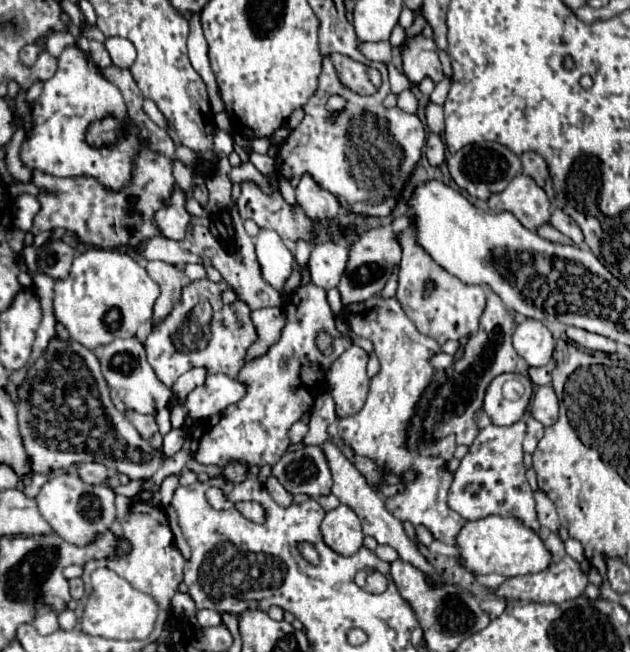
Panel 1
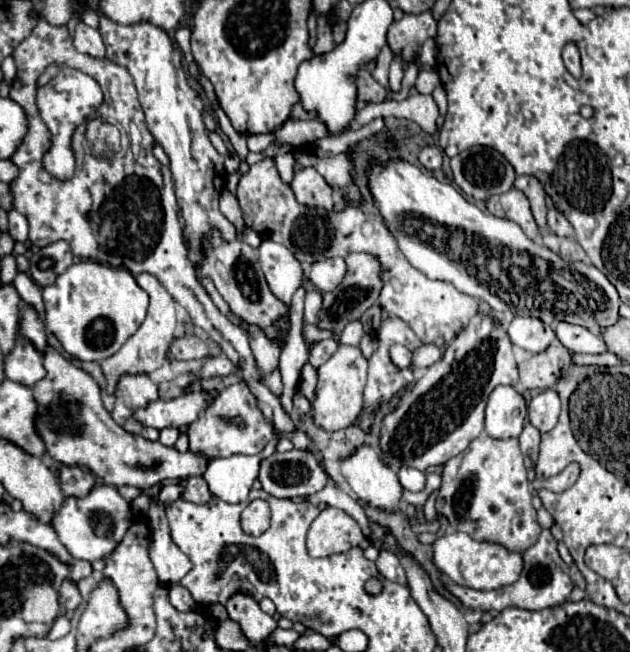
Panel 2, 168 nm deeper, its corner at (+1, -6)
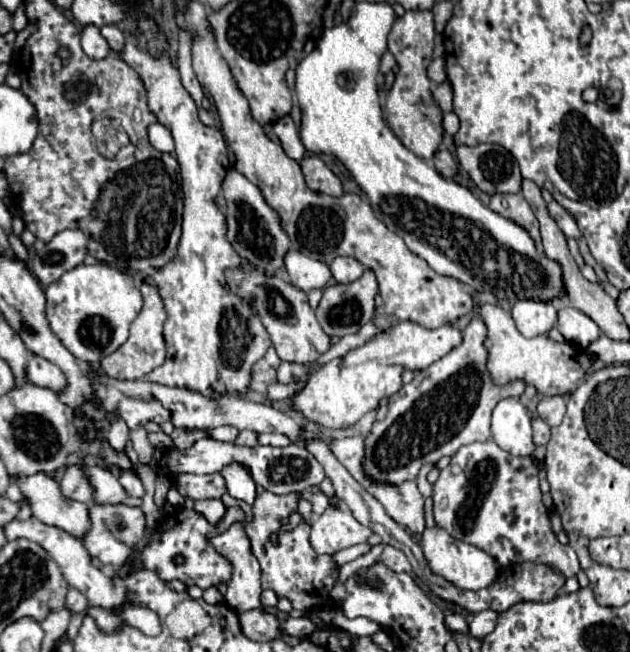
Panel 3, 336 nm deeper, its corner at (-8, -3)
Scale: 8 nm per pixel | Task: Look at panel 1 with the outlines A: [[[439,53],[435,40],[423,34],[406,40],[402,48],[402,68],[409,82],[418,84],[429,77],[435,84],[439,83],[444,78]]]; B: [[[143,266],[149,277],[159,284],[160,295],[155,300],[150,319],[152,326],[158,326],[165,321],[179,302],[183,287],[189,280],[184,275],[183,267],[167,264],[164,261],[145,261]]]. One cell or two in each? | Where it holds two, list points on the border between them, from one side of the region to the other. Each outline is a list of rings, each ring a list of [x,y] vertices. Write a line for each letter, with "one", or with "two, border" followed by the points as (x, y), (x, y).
A: one
B: one

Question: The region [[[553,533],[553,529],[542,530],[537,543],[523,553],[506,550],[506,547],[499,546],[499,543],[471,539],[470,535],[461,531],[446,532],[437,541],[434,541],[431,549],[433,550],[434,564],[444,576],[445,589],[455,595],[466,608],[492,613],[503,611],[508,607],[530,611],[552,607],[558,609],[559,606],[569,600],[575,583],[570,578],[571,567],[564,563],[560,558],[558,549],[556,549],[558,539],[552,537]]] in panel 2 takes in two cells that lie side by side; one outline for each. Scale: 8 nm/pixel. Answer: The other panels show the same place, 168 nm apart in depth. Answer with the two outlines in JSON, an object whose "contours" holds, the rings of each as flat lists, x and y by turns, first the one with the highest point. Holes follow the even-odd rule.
{"contours":[[[553,529,542,530,537,543,523,552,522,574,516,583,505,585,505,587,500,587,499,589,484,591,455,584,444,577,445,589,455,595,466,608,469,607,483,612,497,613,508,607,530,611,539,611,552,607,557,607,558,609,559,606,569,600,572,590,575,588,575,583,570,578,571,567,564,563,560,558,558,549,556,549,558,539,557,537,552,537,553,533]],[[458,531,445,533,431,545,433,560,445,578,455,584,488,591,516,583,523,569,523,553,509,551,499,543,478,541]]]}

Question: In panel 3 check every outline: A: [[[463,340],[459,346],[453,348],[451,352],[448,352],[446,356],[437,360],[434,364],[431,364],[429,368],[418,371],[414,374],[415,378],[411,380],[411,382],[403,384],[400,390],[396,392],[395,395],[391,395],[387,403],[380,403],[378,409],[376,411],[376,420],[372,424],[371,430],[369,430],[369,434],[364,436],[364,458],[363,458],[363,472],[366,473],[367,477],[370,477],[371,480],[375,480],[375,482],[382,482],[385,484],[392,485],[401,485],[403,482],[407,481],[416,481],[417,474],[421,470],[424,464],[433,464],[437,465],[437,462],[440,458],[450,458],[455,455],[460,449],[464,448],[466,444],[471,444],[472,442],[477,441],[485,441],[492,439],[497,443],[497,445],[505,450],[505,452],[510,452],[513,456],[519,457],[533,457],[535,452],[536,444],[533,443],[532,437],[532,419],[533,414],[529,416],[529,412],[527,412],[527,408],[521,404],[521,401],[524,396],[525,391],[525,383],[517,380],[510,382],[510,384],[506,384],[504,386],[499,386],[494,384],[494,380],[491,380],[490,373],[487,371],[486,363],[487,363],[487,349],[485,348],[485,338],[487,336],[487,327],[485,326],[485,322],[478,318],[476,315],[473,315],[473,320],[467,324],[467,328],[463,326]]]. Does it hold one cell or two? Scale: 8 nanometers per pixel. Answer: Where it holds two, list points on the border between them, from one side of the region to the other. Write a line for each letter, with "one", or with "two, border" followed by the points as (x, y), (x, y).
A: two, border (521, 398), (519, 396), (507, 396), (494, 407), (490, 419), (490, 436), (492, 438)

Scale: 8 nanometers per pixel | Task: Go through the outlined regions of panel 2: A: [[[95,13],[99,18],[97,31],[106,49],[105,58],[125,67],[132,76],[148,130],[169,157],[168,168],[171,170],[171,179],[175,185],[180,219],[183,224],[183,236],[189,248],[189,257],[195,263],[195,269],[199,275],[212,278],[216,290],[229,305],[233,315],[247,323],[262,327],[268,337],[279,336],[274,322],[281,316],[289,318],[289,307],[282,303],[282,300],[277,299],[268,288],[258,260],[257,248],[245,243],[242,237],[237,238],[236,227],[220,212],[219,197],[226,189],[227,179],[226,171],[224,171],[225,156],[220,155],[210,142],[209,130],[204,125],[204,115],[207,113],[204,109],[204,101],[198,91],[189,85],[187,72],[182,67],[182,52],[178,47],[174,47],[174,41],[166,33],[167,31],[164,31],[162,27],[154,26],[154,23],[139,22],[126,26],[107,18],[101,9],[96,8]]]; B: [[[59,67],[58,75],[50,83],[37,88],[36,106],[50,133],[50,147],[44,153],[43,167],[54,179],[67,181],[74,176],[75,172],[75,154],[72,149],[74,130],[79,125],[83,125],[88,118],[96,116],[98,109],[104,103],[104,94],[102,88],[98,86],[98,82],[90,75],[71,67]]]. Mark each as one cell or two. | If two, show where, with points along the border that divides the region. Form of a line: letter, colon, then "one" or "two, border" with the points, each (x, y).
A: two, border (236, 238), (227, 240), (213, 227), (200, 240), (200, 259), (195, 264)
B: one

